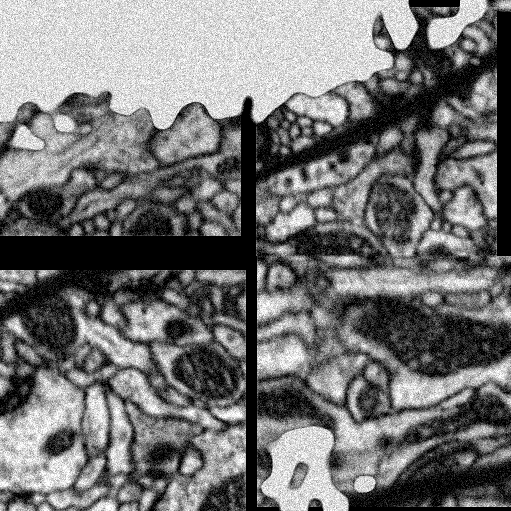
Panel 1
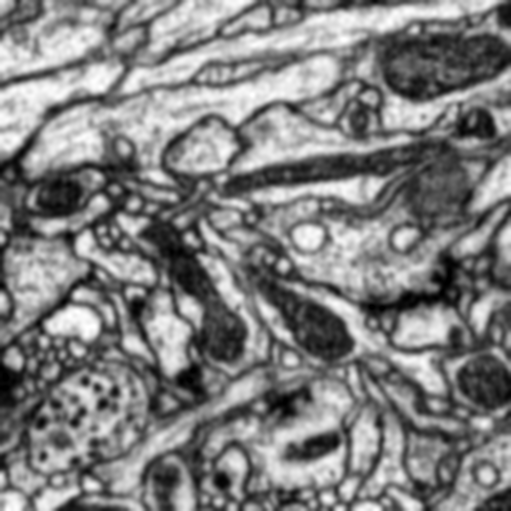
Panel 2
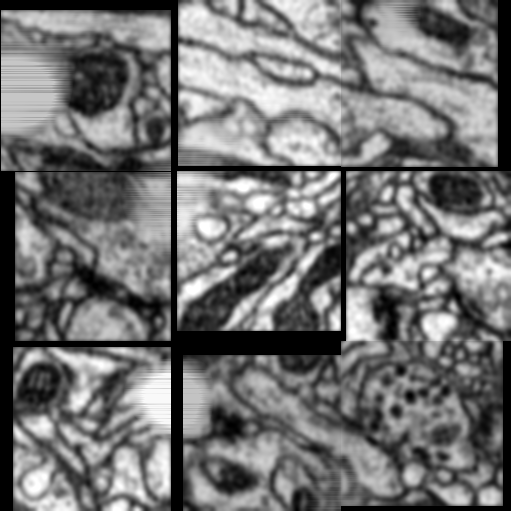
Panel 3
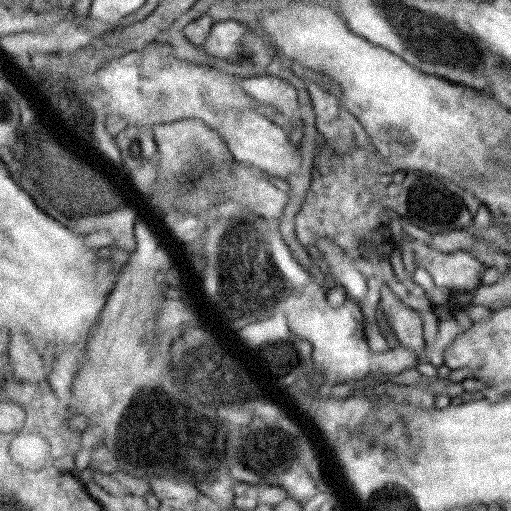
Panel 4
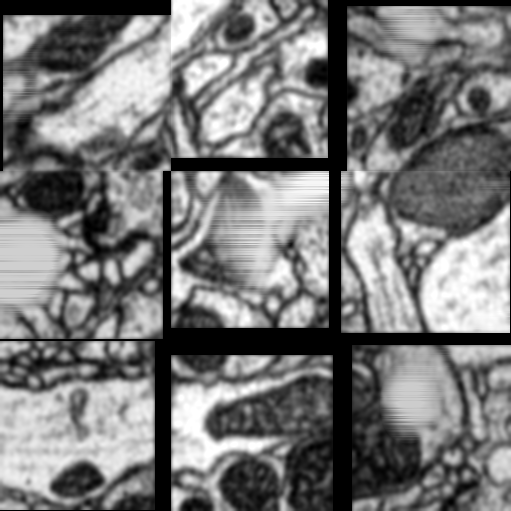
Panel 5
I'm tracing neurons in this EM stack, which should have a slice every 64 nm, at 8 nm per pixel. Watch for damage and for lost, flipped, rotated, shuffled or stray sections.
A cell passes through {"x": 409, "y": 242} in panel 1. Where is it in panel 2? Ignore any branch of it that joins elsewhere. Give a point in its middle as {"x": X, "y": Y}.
{"x": 172, "y": 493}

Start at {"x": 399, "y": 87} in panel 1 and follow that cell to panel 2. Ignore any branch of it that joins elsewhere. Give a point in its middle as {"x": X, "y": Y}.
{"x": 134, "y": 295}

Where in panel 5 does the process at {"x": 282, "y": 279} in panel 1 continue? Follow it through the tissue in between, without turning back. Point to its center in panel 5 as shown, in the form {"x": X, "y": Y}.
{"x": 289, "y": 7}

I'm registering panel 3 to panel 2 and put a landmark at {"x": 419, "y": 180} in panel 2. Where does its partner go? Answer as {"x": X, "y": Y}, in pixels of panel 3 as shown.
{"x": 107, "y": 178}

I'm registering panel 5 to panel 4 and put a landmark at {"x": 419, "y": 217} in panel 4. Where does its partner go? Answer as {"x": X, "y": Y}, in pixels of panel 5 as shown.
{"x": 68, "y": 201}

